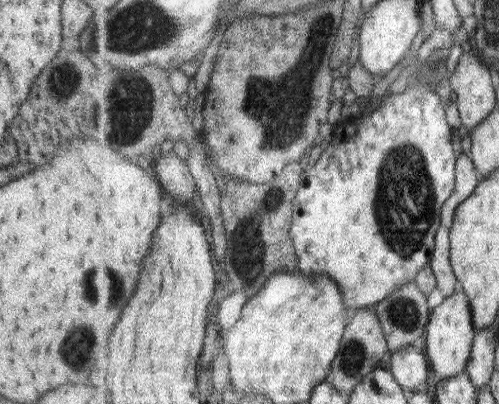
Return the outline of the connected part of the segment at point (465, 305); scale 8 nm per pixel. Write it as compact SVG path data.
M465 289L446 297L445 301L434 309L434 315L423 344L435 371L446 379L465 373L474 355L475 341L479 334L471 296Z

